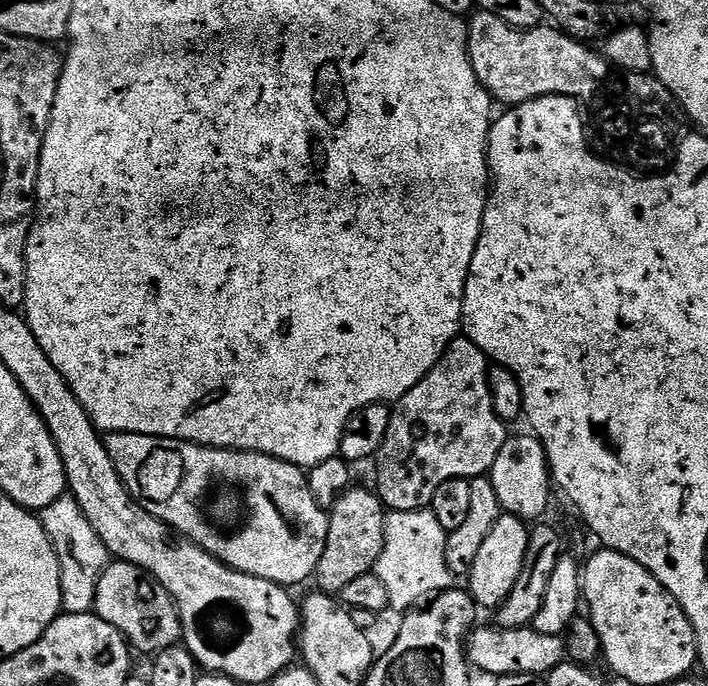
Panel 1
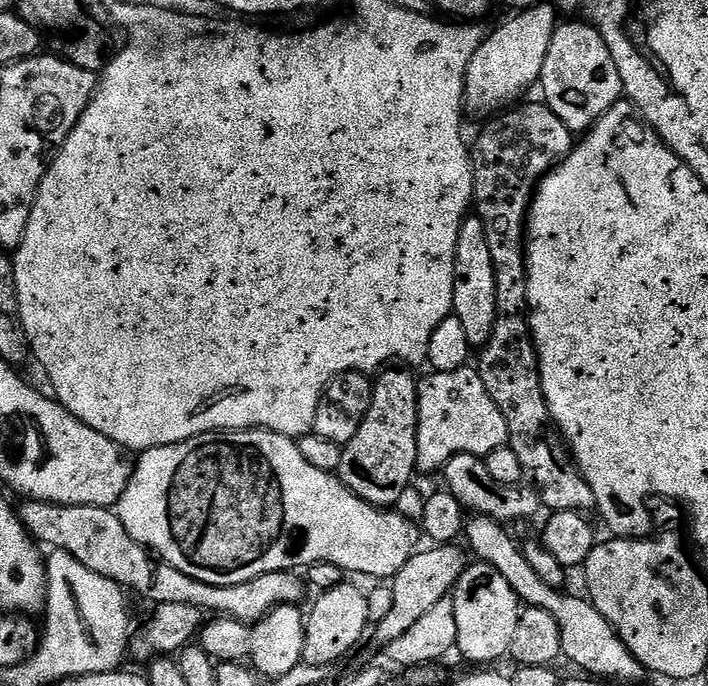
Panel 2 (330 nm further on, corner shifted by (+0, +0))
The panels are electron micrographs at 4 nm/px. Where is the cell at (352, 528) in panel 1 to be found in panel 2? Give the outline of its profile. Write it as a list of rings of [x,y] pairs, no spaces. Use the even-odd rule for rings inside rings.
[[[388,366],[375,377],[370,410],[366,410],[358,434],[342,445],[342,462],[338,469],[340,481],[373,508],[391,509],[399,505],[402,494],[413,487],[412,475],[421,459],[418,454],[420,385],[417,377],[412,377],[407,370],[404,366]]]

